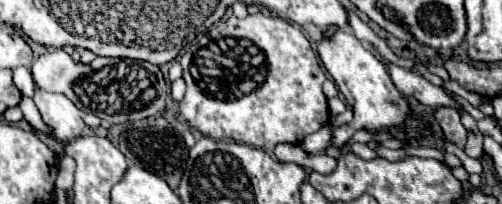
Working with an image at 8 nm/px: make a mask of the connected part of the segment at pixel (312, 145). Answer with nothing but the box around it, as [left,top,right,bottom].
[302,124,333,153]

